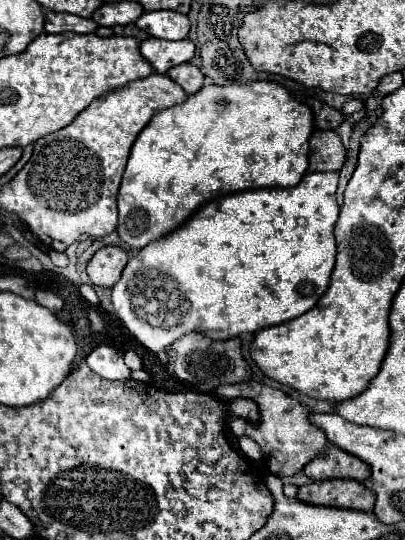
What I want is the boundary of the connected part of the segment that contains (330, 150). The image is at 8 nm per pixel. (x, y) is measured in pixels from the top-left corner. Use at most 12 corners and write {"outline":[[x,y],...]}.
{"outline":[[317,129],[309,169],[339,171],[345,145],[335,131]]}

